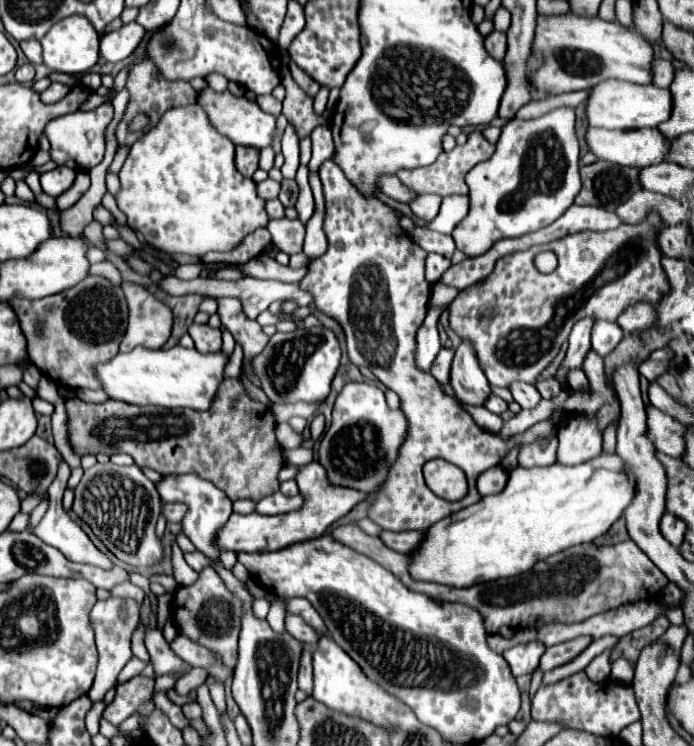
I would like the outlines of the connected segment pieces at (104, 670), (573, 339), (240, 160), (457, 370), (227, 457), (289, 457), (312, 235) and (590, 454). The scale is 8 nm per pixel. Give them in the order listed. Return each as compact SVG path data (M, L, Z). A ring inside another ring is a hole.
M111 596L107 600L99 600L93 606L91 624L95 630L95 640L97 640L97 650L99 650L97 676L95 676L95 682L89 690L89 698L93 702L103 700L107 690L117 686L117 676L131 658L131 634L133 634L135 626L139 624L139 610L141 610L139 602L135 602L131 598L115 598L115 596Z
M587 316L587 318L581 318L573 330L571 330L571 336L569 336L569 350L567 350L567 356L563 360L563 368L559 368L557 372L557 378L567 382L567 368L581 368L583 364L583 358L585 354L589 352L591 348L591 326L593 326L595 318L593 316Z
M237 146L235 164L237 164L237 170L239 170L243 176L251 178L253 172L259 168L259 148Z
M461 342L461 346L455 350L451 366L451 388L457 400L467 406L483 406L491 396L489 382L479 368L475 350L467 342Z
M227 378L219 394L215 398L215 404L205 410L187 410L187 408L161 408L161 406L135 406L127 404L123 400L107 400L103 404L87 404L79 398L69 398L65 402L67 416L69 416L69 438L75 448L75 452L83 454L115 454L125 452L129 454L137 466L147 466L157 470L159 474L189 474L195 472L201 478L209 480L217 488L221 488L231 500L249 498L253 502L259 502L261 498L273 494L279 490L277 474L283 468L283 448L279 446L275 438L275 416L271 408L263 406L261 402L253 400L245 386L241 384L241 378Z
M297 448L297 450L285 450L285 460L287 464L309 464L313 460L313 448Z
M317 174L309 176L311 188L313 188L313 196L315 196L315 214L313 218L307 222L307 234L305 234L305 246L303 252L307 258L315 260L319 258L325 250L327 250L327 240L323 234L323 190L321 190L321 180L317 178Z
M567 416L557 428L559 448L557 462L563 466L577 466L601 454L601 432L589 424L587 416Z

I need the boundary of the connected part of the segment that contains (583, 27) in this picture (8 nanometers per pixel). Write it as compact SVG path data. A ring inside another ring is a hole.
M573 12L559 16L539 14L531 50L543 62L531 74L531 84L547 96L591 90L607 78L633 84L651 84L651 62L655 58L651 44L639 32L621 26L619 22L605 22L599 16L583 18Z

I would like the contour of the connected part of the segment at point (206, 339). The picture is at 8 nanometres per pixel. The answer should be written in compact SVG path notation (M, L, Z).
M191 324L189 336L195 340L195 348L203 354L221 350L221 330L211 328L209 324Z

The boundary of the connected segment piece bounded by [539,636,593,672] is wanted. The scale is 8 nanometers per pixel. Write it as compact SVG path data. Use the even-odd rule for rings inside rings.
M577 636L577 638L573 638L573 640L563 642L563 644L549 646L549 648L545 650L545 654L541 656L539 668L541 668L543 672L547 672L547 670L551 670L551 668L557 668L557 666L561 666L561 664L567 664L567 662L571 662L575 656L579 656L591 642L593 642L591 636Z

